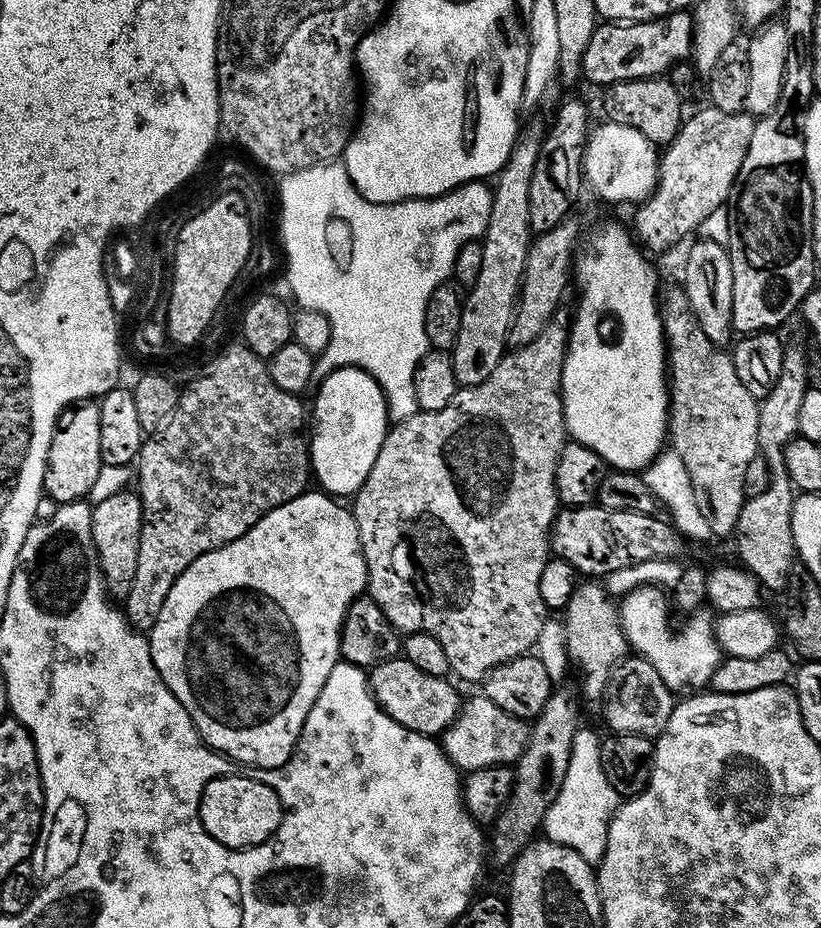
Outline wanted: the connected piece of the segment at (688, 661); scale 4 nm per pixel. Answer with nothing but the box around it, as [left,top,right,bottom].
[619,586,722,694]

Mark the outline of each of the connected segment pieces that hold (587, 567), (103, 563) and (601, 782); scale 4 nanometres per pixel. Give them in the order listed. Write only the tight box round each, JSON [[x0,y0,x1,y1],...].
[[550,503,682,578],[92,491,142,598],[542,728,618,866]]

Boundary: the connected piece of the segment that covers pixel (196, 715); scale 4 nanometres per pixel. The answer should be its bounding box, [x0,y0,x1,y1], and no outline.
[147,491,368,766]

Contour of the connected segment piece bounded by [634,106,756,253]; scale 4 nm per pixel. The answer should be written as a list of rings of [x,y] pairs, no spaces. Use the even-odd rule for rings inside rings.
[[[704,106],[701,112],[694,113],[689,120],[687,117],[681,123],[680,133],[663,149],[656,188],[648,195],[648,199],[635,209],[637,212],[634,236],[649,253],[664,252],[667,248],[674,247],[683,236],[695,233],[699,229],[706,214],[727,205],[734,178],[738,178],[738,170],[742,166],[742,158],[746,158],[746,149],[750,146],[755,125],[756,120],[749,116],[747,111],[727,112],[711,106]]]

